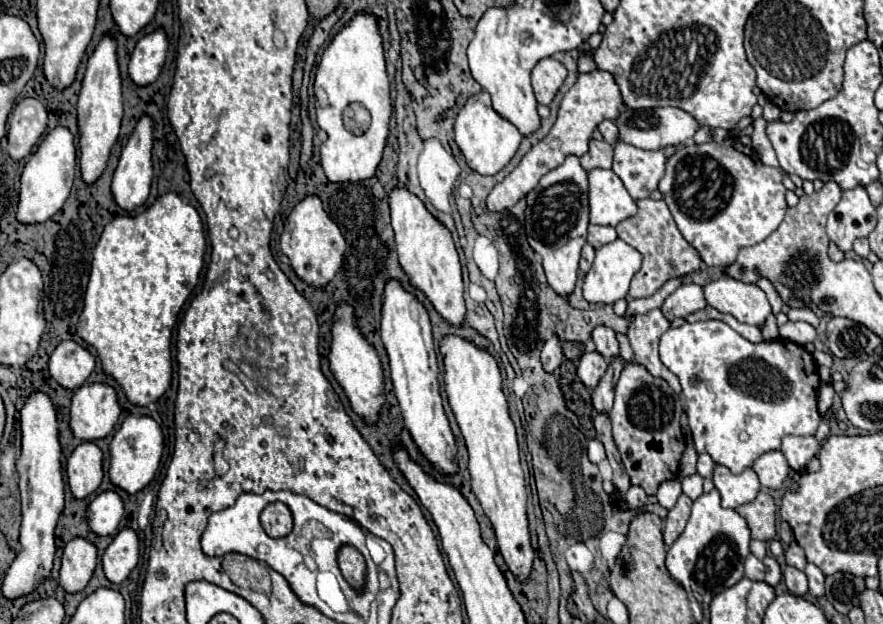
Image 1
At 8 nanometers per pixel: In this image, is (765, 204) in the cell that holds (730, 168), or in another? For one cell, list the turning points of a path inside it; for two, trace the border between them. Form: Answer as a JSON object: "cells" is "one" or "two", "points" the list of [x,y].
{"cells":"one","points":[[762,197]]}

